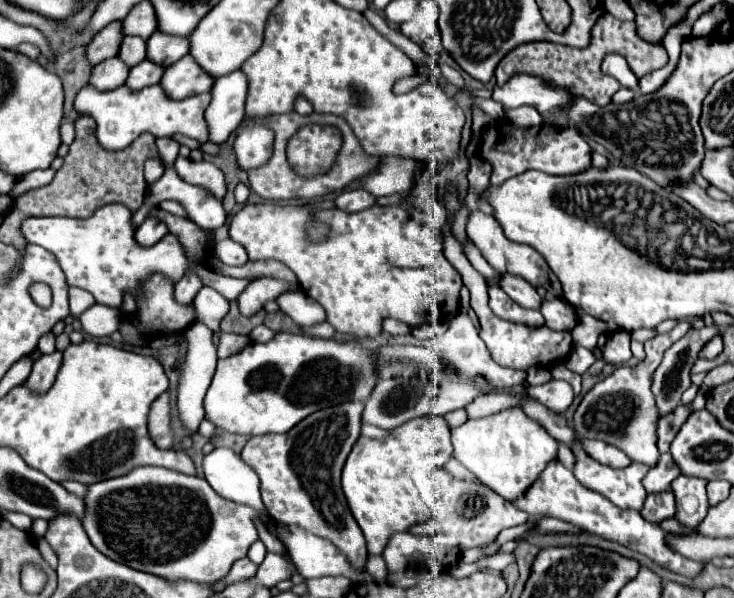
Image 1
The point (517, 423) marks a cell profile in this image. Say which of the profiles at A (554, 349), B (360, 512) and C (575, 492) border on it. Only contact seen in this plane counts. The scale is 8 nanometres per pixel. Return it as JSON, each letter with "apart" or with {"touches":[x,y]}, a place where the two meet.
{"A":"apart","B":{"touches":[451,442]},"C":{"touches":[535,480]}}

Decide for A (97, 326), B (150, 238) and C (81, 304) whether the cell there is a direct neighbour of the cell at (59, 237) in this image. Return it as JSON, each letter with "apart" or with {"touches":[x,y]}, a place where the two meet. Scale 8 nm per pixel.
{"A":{"touches":[108,305]},"B":{"touches":[148,245]},"C":{"touches":[85,290]}}

